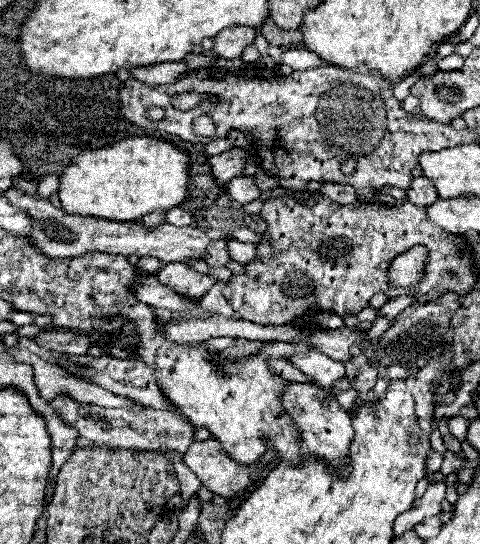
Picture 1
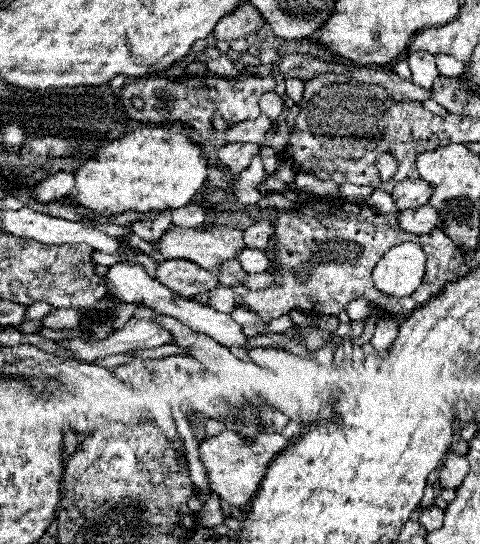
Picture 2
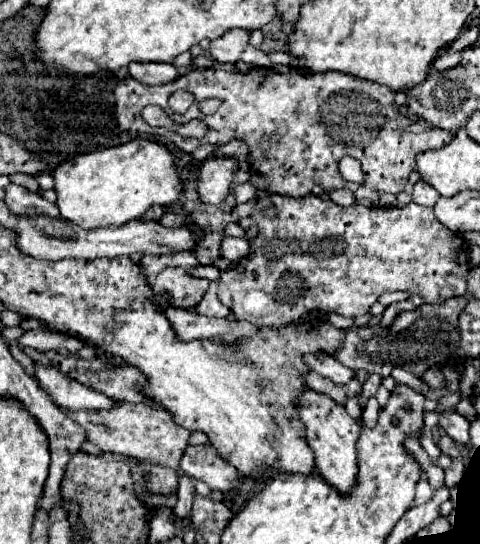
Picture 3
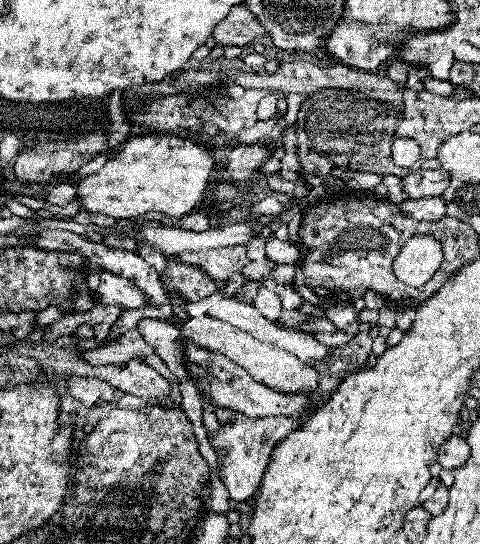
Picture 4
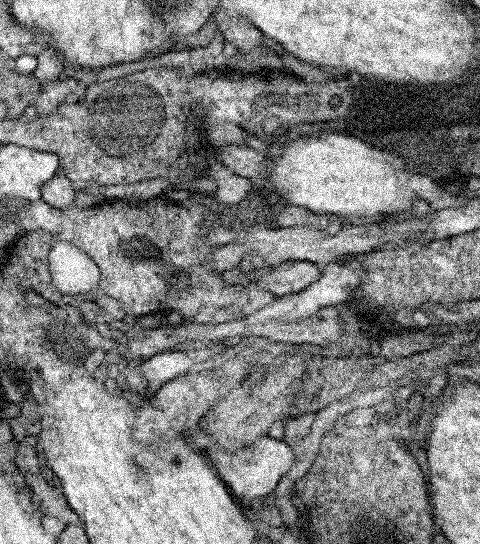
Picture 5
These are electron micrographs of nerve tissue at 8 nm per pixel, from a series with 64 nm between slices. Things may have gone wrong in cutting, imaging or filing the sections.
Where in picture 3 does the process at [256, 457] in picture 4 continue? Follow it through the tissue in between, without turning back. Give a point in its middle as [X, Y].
[201, 462]

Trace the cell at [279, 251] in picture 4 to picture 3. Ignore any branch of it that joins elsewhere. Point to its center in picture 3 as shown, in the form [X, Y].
[234, 249]

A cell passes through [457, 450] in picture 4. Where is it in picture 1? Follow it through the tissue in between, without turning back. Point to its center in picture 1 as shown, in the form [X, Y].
[430, 506]

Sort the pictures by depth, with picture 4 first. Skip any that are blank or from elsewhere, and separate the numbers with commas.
4, 2, 5, 1, 3

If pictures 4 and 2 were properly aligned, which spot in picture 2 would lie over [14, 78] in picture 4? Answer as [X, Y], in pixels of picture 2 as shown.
[18, 68]

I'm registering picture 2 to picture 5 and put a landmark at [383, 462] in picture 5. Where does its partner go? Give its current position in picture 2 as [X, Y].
[103, 461]

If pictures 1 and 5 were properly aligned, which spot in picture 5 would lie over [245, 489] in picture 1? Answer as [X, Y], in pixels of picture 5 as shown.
[234, 489]

